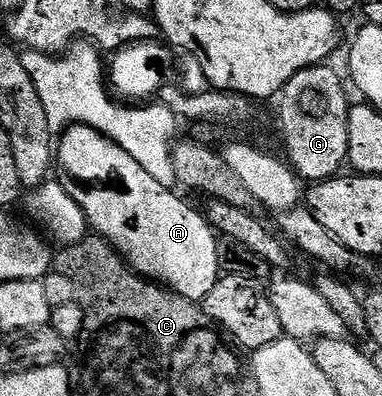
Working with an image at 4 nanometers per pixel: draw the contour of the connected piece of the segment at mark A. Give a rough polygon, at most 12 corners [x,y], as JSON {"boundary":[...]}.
{"boundary":[[89,125],[61,186],[134,273],[198,303],[218,234]]}

